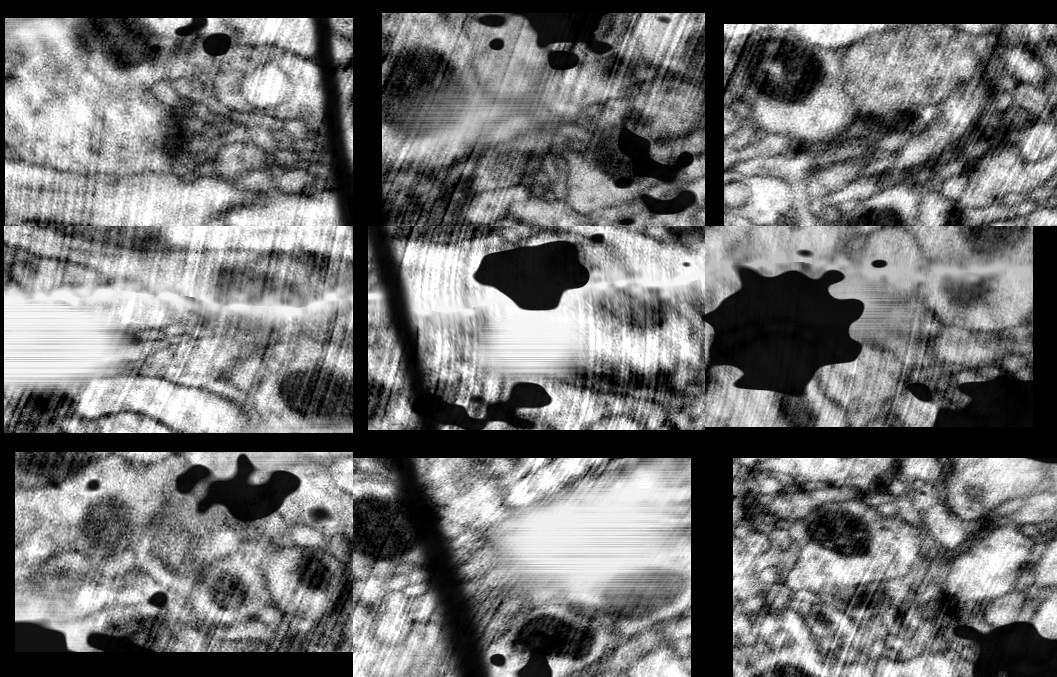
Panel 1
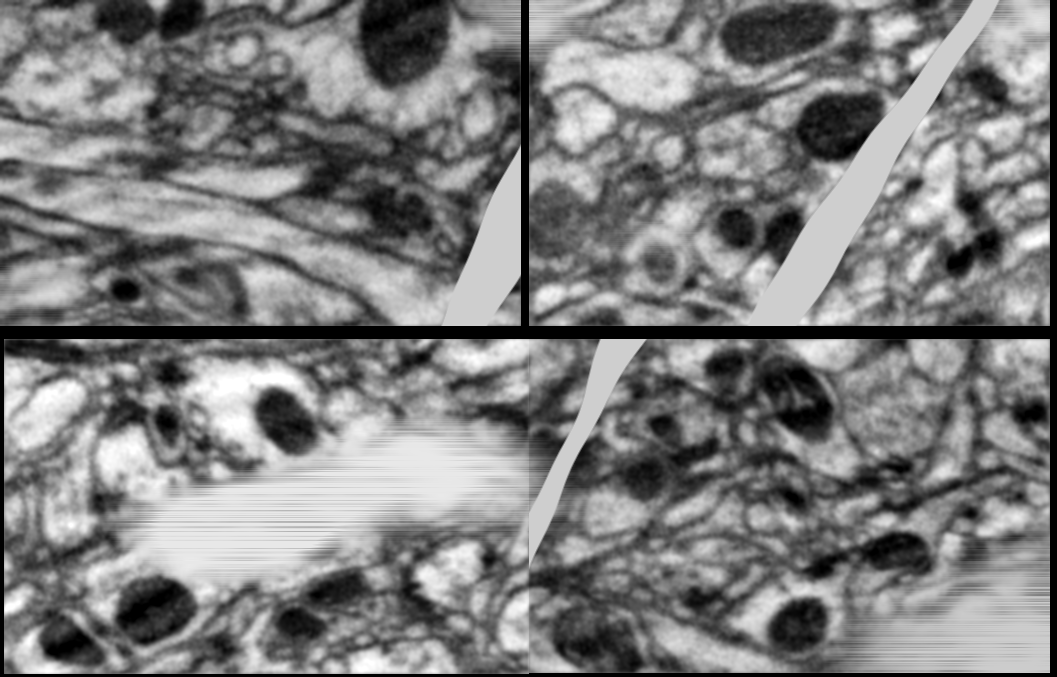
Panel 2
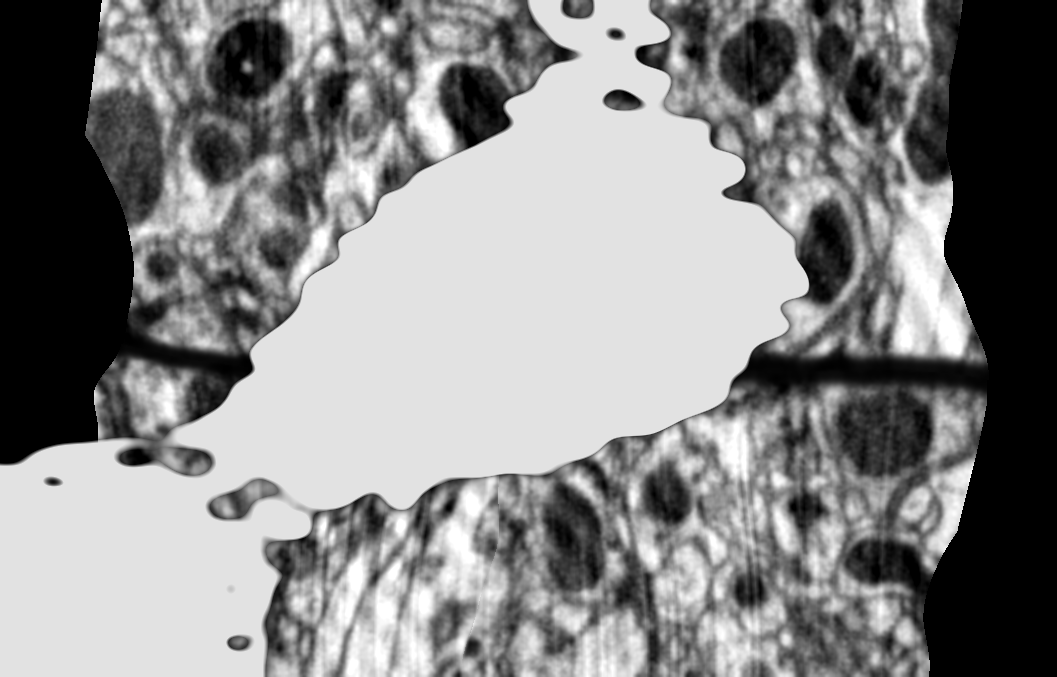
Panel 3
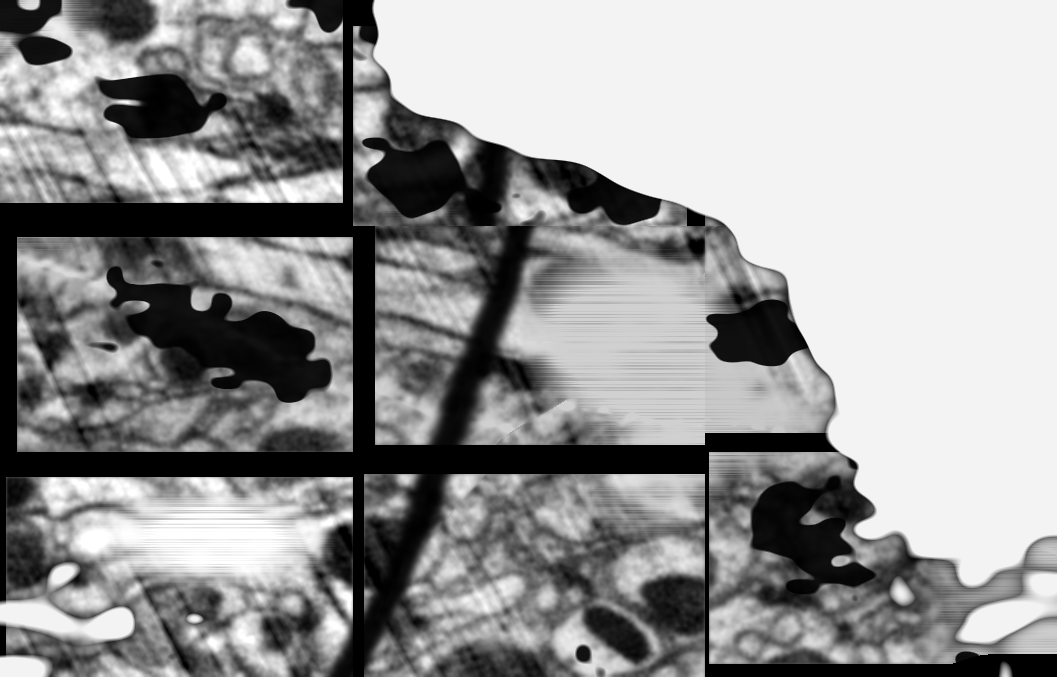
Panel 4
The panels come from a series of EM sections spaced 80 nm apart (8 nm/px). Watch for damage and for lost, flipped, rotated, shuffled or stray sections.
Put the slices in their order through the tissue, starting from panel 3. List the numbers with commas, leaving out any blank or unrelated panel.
3, 2, 1, 4

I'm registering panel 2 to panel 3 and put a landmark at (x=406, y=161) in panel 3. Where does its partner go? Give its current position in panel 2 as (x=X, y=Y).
(x=741, y=566)

